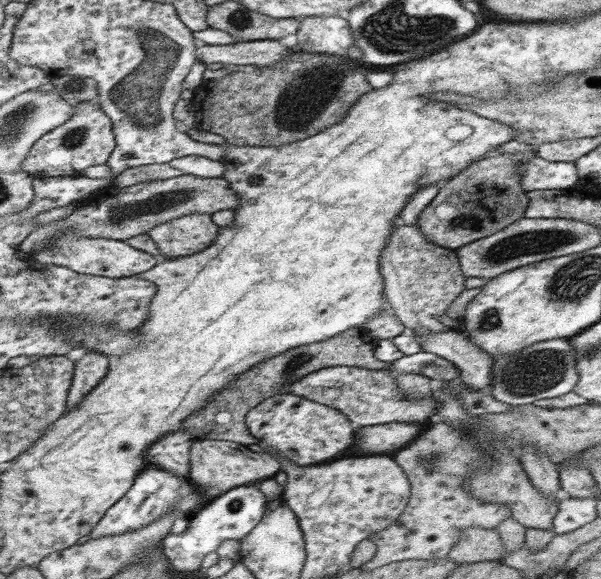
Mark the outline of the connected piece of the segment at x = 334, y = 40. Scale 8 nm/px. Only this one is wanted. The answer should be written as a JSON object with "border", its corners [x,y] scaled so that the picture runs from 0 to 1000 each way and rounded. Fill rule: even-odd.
{"border":[[[512,28],[493,55],[494,85],[512,92],[542,92],[579,98],[579,85],[592,74],[576,29]]]}

